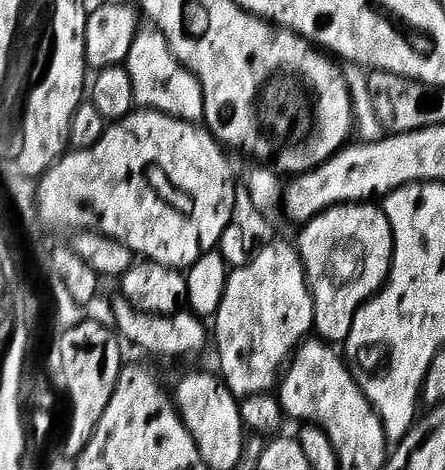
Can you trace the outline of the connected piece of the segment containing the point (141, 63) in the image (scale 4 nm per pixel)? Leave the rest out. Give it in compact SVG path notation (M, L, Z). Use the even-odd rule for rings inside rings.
M157 28L139 29L125 60L128 76L132 76L135 107L158 110L185 122L201 123L204 119L204 92L200 80L172 52L165 34Z

